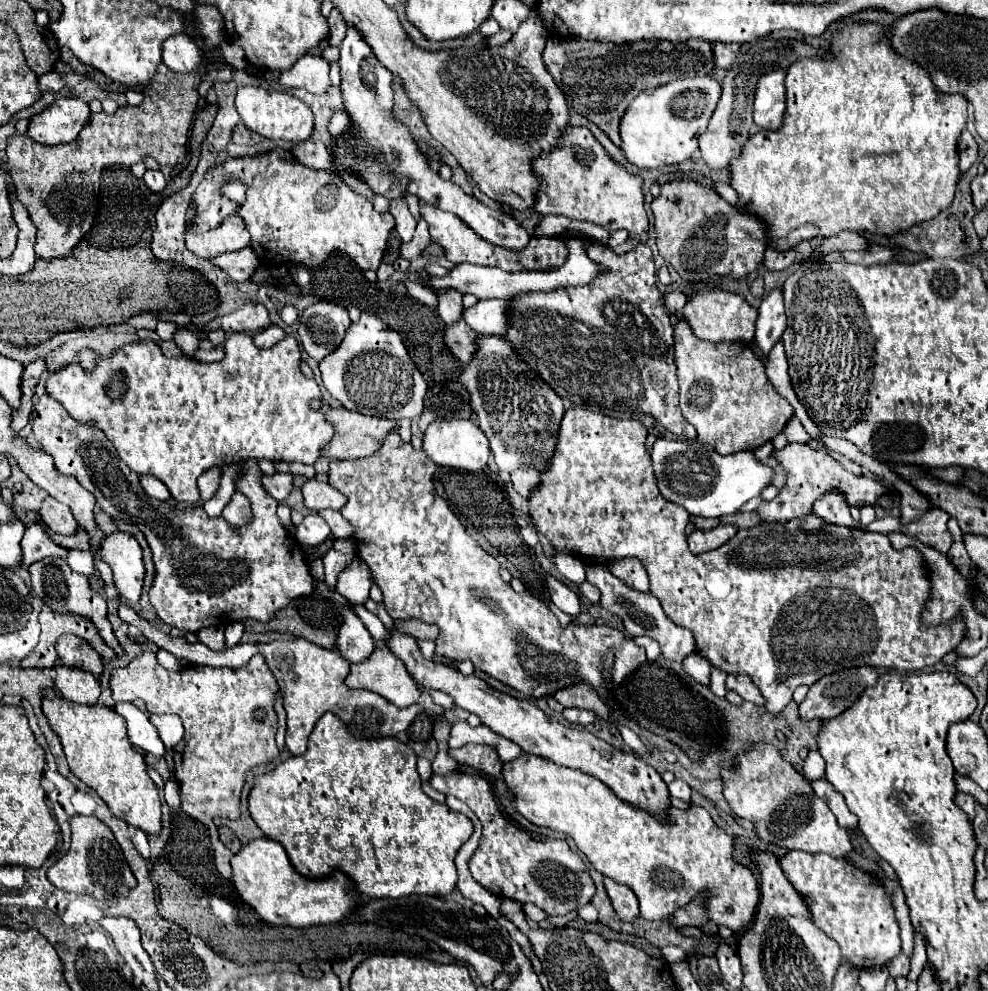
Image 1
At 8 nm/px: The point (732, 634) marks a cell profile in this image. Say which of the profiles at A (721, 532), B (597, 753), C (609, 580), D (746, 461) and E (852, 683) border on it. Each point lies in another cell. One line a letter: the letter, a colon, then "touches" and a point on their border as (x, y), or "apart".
A: touches (709, 549)
B: apart
C: touches (673, 621)
D: touches (660, 489)
E: touches (843, 668)

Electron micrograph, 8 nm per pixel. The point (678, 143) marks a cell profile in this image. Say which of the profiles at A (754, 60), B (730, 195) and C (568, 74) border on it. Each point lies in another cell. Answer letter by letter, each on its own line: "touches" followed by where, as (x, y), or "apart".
A: touches (710, 117)
B: apart
C: touches (652, 88)

